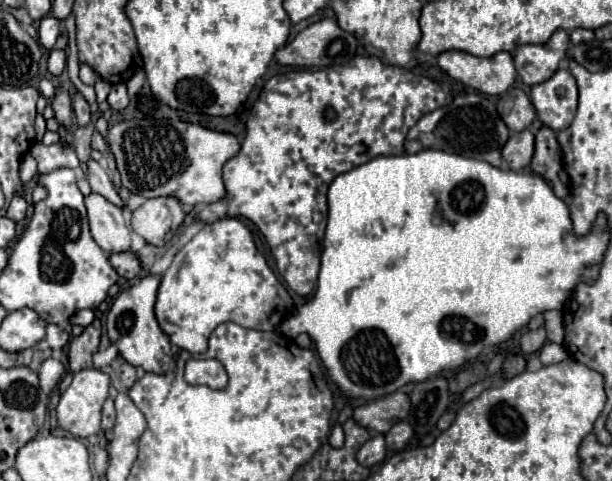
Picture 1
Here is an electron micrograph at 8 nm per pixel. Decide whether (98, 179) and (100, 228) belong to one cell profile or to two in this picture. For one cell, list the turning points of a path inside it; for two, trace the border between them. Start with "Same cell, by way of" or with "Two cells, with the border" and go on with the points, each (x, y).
Two cells, with the border (92, 192), (102, 195), (103, 197), (105, 197), (105, 199), (107, 199), (107, 201), (110, 201), (113, 205), (125, 209)

